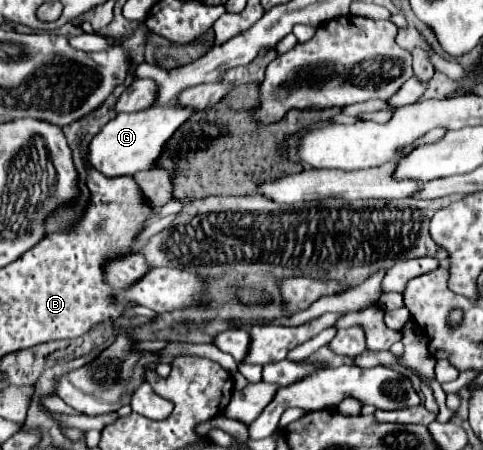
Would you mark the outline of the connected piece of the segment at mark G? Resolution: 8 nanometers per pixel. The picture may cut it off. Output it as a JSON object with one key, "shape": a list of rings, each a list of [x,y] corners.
{"shape":[[[177,99],[169,105],[153,105],[145,111],[137,113],[119,113],[111,119],[99,135],[95,135],[89,143],[89,163],[107,177],[133,175],[143,169],[153,169],[157,159],[161,157],[169,137],[193,115],[193,109],[187,105],[179,105]]]}

